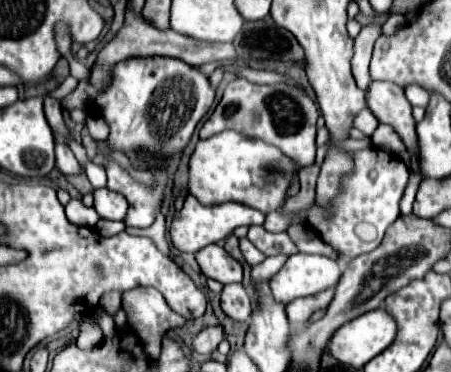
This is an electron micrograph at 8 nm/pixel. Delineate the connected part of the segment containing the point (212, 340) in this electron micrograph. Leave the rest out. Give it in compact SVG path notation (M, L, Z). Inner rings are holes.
M221 325L207 327L193 339L193 349L201 355L207 355L207 353L213 353L223 339L225 339L225 333L223 333Z

